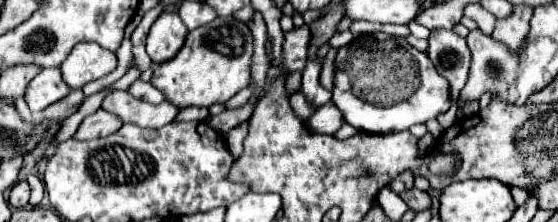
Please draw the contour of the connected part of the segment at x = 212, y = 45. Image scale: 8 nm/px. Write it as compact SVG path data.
M216 17L212 23L202 25L188 33L184 47L168 61L152 67L150 83L166 95L166 101L178 109L196 105L196 107L210 107L214 103L226 103L234 97L240 89L248 87L248 73L252 63L252 35L248 33L248 25L234 19L234 17Z

